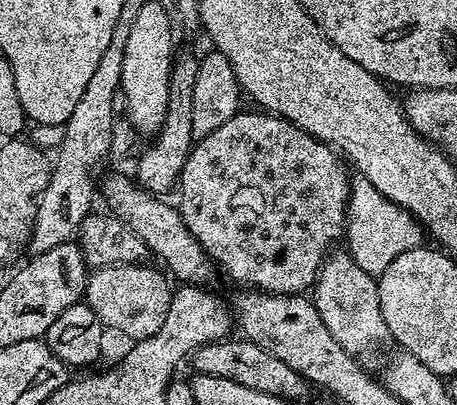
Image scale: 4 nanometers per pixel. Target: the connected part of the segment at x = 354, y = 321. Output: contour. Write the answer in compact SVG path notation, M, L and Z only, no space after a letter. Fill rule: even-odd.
M332 248L324 257L319 276L315 278L313 300L321 315L321 323L329 327L333 339L337 339L337 343L341 343L341 347L345 347L349 355L366 358L374 341L388 340L385 319L381 315L379 282L372 274L357 267L346 248Z

